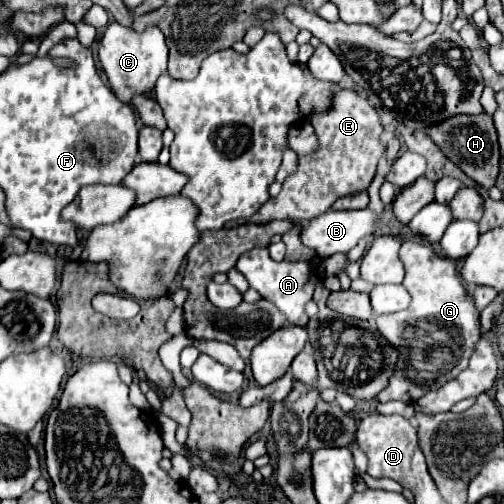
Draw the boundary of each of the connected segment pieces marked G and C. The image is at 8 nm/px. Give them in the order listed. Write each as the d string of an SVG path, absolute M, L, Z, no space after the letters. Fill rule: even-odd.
M405 241L399 249L399 259L405 265L405 279L403 287L411 295L411 303L403 313L393 313L393 315L379 315L375 317L379 333L391 343L397 345L395 349L399 351L401 359L397 361L393 375L389 379L389 385L375 397L379 403L385 401L405 401L405 403L415 403L419 397L423 397L427 391L439 389L445 385L449 379L455 379L463 369L469 365L469 357L475 349L475 343L481 337L481 323L479 323L479 311L473 305L473 299L467 297L465 285L461 281L461 275L451 259L439 259L435 249L425 243L425 241ZM411 327L417 327L417 335L411 337Z
M117 21L109 23L99 47L101 69L109 79L111 91L123 103L131 103L133 97L147 95L149 91L153 91L159 75L167 71L167 55L169 55L169 49L167 49L165 37L157 27L147 27L145 33L137 33L133 29L119 25Z

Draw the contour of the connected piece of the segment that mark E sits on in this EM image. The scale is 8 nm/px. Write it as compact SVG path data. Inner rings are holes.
M337 89L329 109L311 115L309 123L315 129L319 147L309 155L297 157L297 169L285 177L281 193L269 199L247 221L269 223L275 219L289 219L293 223L303 223L329 211L339 197L365 191L373 181L377 163L385 155L385 145L381 143L383 125L379 121L379 111L367 99L361 99L355 89Z

